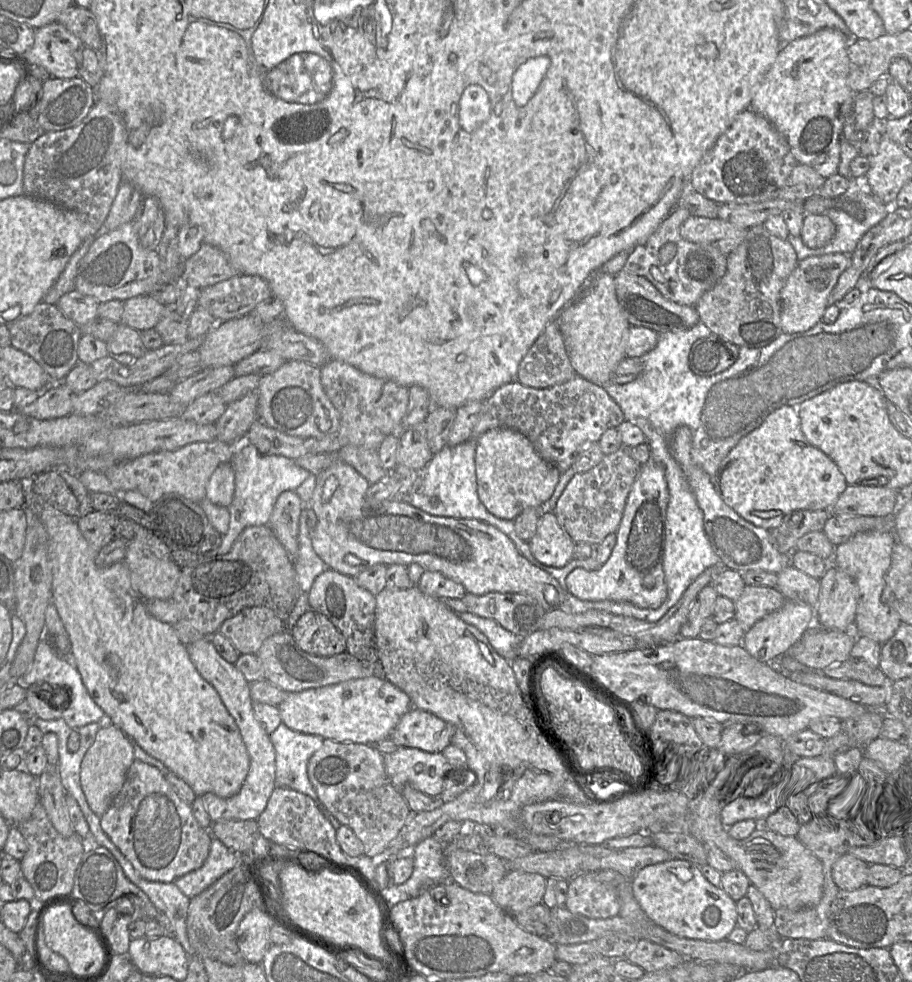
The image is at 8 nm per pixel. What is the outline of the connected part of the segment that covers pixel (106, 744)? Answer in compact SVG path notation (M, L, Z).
M111 724L101 727L93 744L87 750L81 763L80 782L86 800L92 811L101 817L123 787L129 767L135 760L133 747L127 735Z

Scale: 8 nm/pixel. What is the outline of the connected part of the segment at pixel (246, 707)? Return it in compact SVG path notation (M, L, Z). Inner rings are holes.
M203 637L186 647L198 673L216 690L227 711L235 720L250 759L248 774L237 794L221 798L213 793L205 793L201 796L202 801L212 823L226 820L257 820L275 788L276 754L270 735L254 715L250 684L234 664L228 663L218 654L210 637Z

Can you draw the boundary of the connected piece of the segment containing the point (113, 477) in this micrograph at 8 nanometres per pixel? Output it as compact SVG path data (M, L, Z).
M218 439L199 441L175 450L148 453L133 460L122 461L103 473L120 494L135 490L155 502L166 493L177 493L200 502L206 497L206 487L212 473L220 464L231 460L235 447L235 444Z

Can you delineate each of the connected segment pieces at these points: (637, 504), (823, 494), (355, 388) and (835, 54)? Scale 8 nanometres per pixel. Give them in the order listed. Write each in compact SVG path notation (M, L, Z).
M654 460L641 465L629 492L623 517L617 529L617 543L600 569L574 569L567 576L568 590L586 601L628 602L637 607L656 609L667 598L663 570L664 533L669 491L663 467Z
M787 405L781 406L780 408L774 410L771 414L769 414L765 418L765 420L758 428L756 428L746 436L742 437L740 441L736 444L736 446L733 447L727 454L727 456L722 460L716 474L711 478L717 493L728 506L730 506L745 520L751 522L757 527L766 529L768 531L778 527L781 524L782 520L793 511L828 510L834 505L834 503L837 501L837 499L846 490L848 486L844 475L842 474L838 466L834 463L834 461L831 458L829 458L825 453L823 453L821 450L812 446L804 436L801 429L798 407Z
M340 360L321 366L321 383L340 414L337 437L342 447L377 449L388 436L398 432L409 404L409 387L366 374Z
M833 28L783 44L750 104L786 139L799 164L812 167L826 179L838 173L843 125L856 95L848 85L848 46L848 38Z

